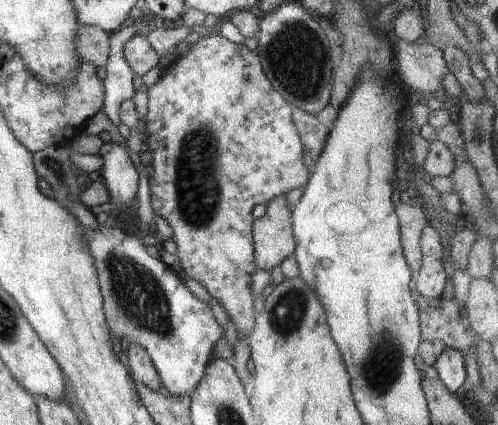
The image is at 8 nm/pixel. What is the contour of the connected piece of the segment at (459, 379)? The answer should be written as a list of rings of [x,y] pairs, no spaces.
[[[445,348],[437,357],[434,364],[437,378],[445,385],[445,388],[455,394],[466,380],[466,371],[464,367],[464,356],[457,349]]]

